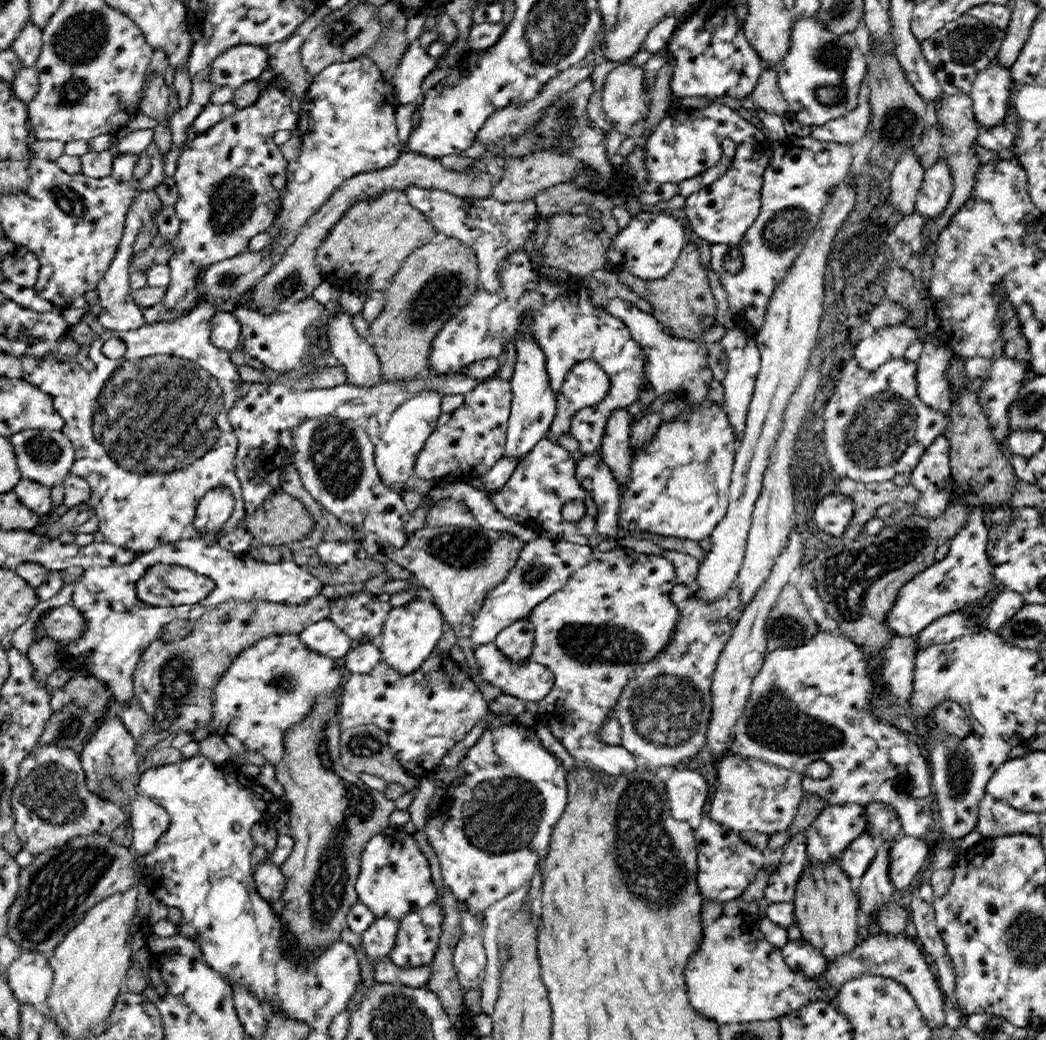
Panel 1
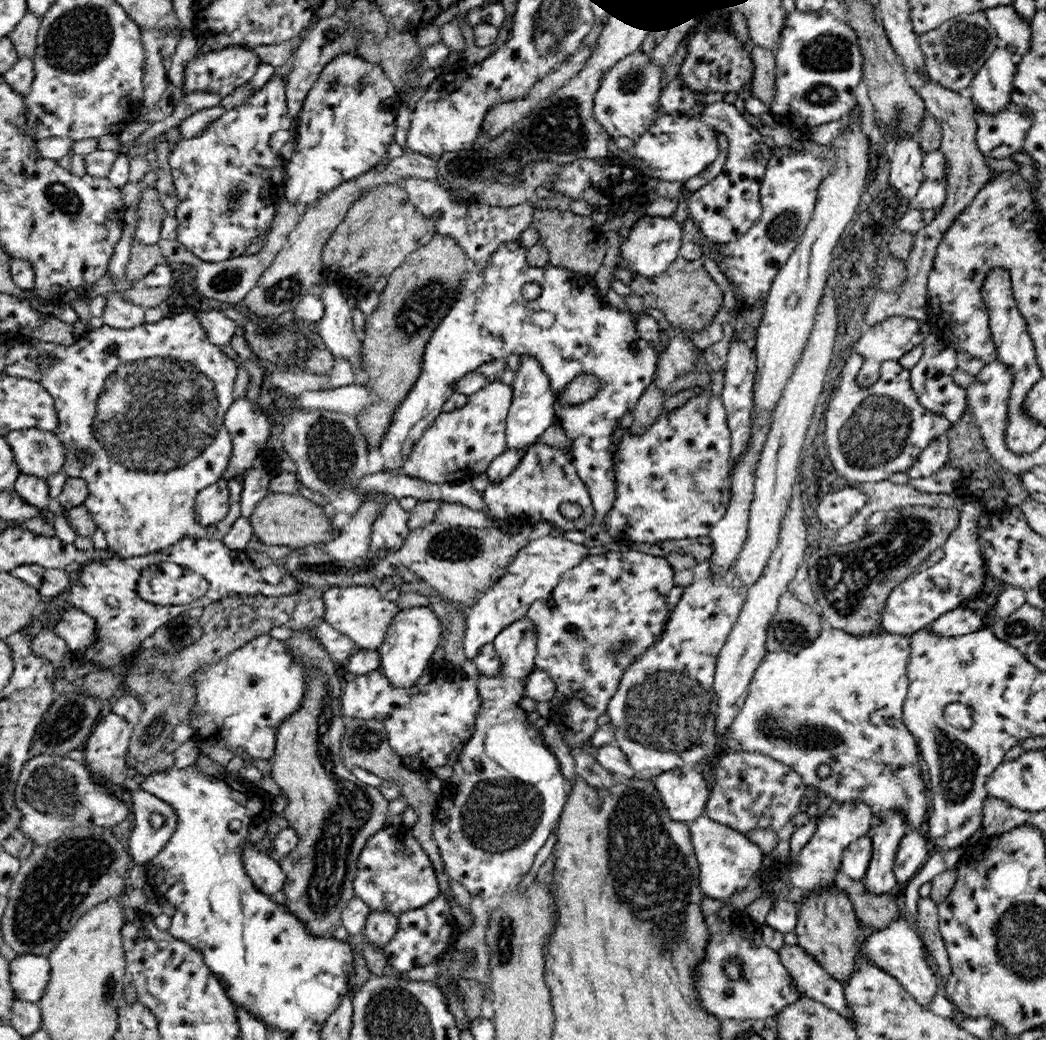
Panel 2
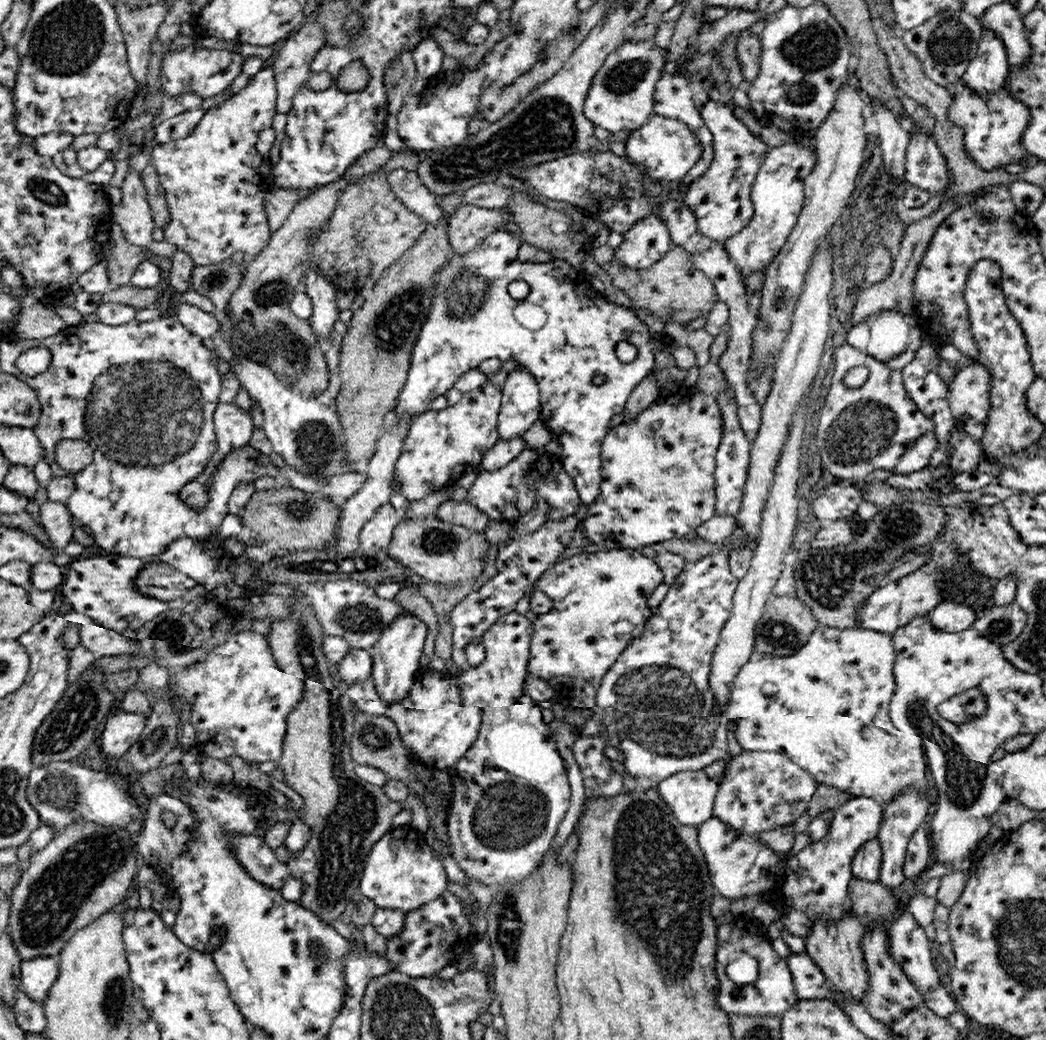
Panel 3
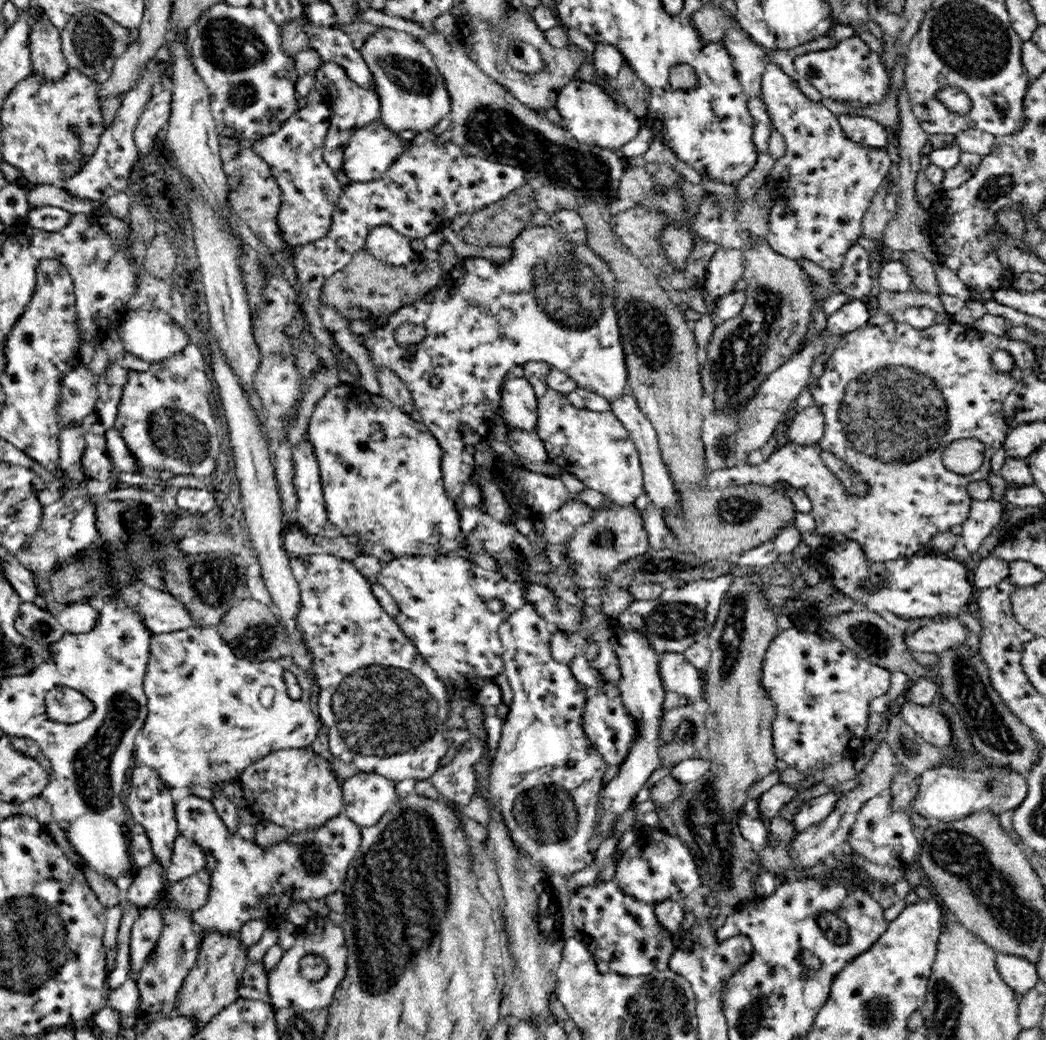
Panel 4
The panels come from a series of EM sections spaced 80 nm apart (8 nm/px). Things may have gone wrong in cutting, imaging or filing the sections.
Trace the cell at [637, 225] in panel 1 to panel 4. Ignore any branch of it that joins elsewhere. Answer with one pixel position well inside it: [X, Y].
[389, 247]

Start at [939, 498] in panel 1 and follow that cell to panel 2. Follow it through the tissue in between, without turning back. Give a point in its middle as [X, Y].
[936, 456]

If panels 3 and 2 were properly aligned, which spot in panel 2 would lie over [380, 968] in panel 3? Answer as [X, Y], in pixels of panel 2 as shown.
[370, 967]

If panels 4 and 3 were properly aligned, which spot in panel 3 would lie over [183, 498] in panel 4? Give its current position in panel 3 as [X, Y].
[852, 497]

